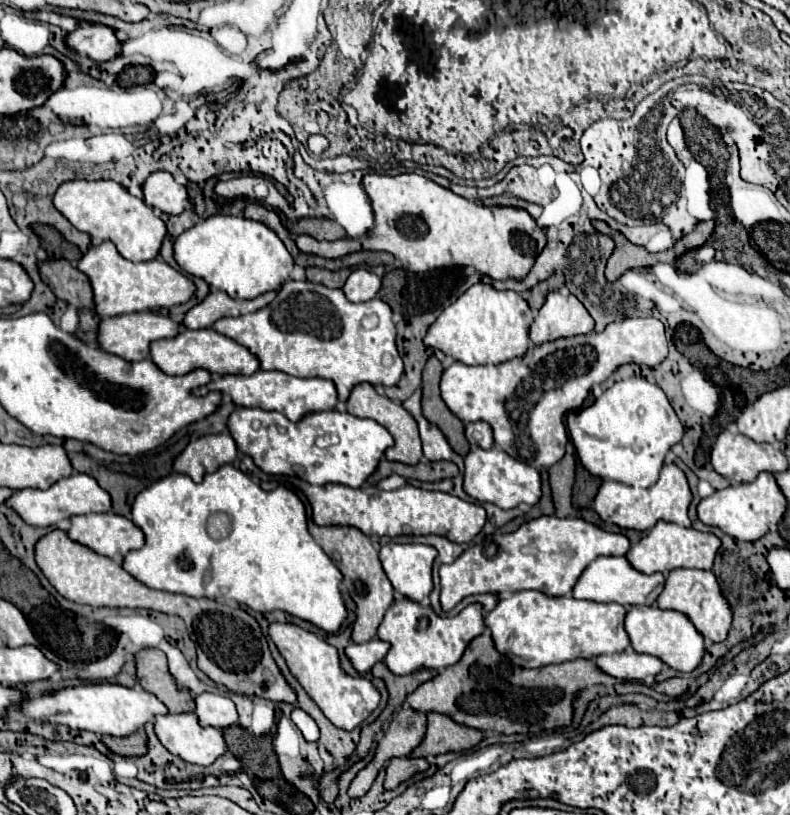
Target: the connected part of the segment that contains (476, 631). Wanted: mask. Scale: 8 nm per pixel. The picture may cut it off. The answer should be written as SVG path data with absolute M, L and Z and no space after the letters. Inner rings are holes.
M403 598L403 600L395 600L391 604L391 608L387 610L387 614L377 630L377 636L391 644L391 648L383 660L387 664L387 668L391 668L391 672L395 672L397 676L407 676L421 668L437 670L437 668L447 668L447 666L459 662L467 644L475 636L479 636L483 630L485 630L485 624L483 624L479 604L471 604L465 610L461 610L457 616L447 618L447 616L435 614L431 610L431 606L427 606L427 604L419 604L419 602L411 602L411 600Z

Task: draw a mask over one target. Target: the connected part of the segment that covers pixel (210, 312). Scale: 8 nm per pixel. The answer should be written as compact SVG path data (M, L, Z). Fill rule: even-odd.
M211 290L203 302L193 306L185 314L183 326L191 328L191 330L211 328L211 324L223 316L241 316L241 314L249 314L249 312L255 312L255 310L267 306L275 298L275 294L277 294L277 290L267 292L253 300L233 300L219 290Z

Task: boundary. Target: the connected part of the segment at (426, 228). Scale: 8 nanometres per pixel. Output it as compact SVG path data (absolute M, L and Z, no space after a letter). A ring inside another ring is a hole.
M367 174L363 178L363 188L371 200L377 224L375 230L379 232L369 236L371 242L353 238L321 242L311 236L299 236L295 240L297 248L305 254L323 258L343 258L359 250L383 250L395 256L397 268L411 272L427 272L431 268L449 266L473 266L479 274L489 276L491 280L523 280L523 276L527 276L527 272L533 268L537 254L545 246L545 232L525 210L495 206L487 208L457 196L419 174Z

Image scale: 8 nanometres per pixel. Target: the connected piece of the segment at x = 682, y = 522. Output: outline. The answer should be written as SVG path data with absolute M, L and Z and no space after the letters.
M667 464L667 466L663 466L659 480L645 490L635 490L621 482L603 482L593 504L595 504L595 512L601 520L613 522L619 528L651 530L659 520L689 528L691 522L687 518L687 508L691 504L691 498L693 496L691 496L683 470L679 470L675 464Z

